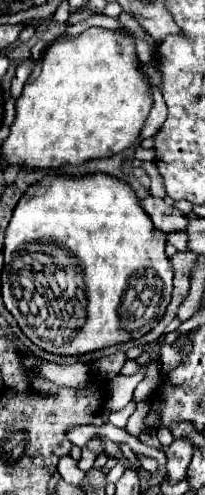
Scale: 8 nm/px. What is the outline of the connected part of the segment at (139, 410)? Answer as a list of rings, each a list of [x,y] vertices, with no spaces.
[[[140,401],[137,405],[136,410],[128,419],[125,430],[135,437],[138,437],[140,433],[146,428],[145,417],[147,416],[151,404],[149,401]]]

